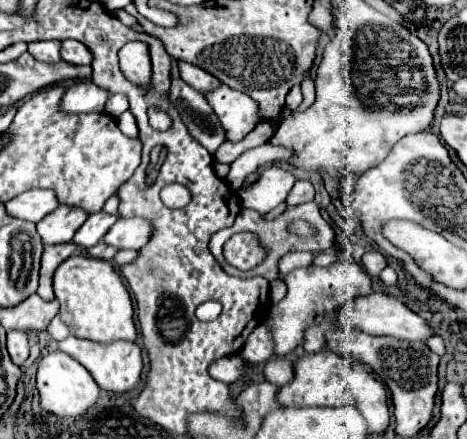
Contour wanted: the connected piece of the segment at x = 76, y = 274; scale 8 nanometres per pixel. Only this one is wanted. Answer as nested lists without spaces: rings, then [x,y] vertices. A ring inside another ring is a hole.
[[[72,255],[58,265],[54,273],[54,293],[60,303],[60,319],[68,325],[70,335],[98,343],[136,339],[130,293],[110,261],[94,259],[90,255]]]

